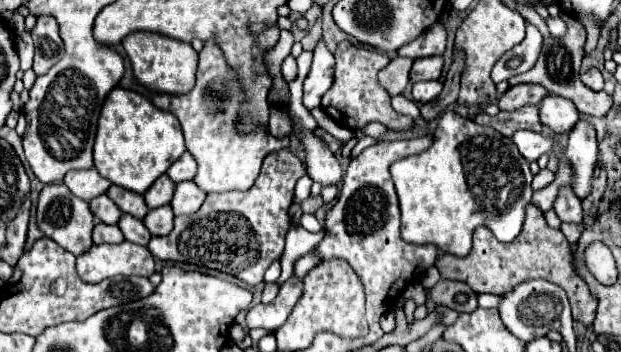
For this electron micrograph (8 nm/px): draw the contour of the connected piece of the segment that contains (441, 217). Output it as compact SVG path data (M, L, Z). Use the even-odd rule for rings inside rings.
M446 110L440 120L438 120L438 126L432 134L432 146L420 154L414 154L414 156L408 156L408 158L402 158L402 160L396 160L392 166L390 166L390 174L392 174L392 182L394 182L394 188L396 188L396 194L398 194L398 202L400 202L400 210L402 210L402 238L410 244L434 244L438 246L442 252L448 252L448 254L454 254L454 256L466 256L472 248L472 232L476 226L488 226L494 236L500 240L500 242L512 242L520 230L522 230L522 220L524 220L524 208L526 204L532 202L532 188L530 188L530 182L532 182L532 172L530 172L530 166L528 162L520 156L516 144L510 140L510 138L502 138L500 132L496 132L494 128L486 128L486 126L478 126L474 124L470 118L464 118L452 110Z

